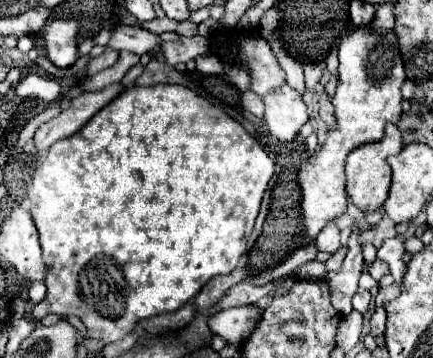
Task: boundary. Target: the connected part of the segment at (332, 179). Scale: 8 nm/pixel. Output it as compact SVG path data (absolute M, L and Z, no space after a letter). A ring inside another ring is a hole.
M367 26L363 28L353 28L347 32L347 36L343 38L343 42L339 44L339 84L337 90L333 94L333 106L335 106L335 118L337 118L337 126L329 130L327 140L321 144L319 152L311 158L307 158L305 162L301 162L299 172L297 172L297 182L301 188L301 224L303 224L303 242L299 244L299 248L309 246L315 242L315 238L319 236L319 232L335 218L339 218L341 214L347 212L347 194L345 194L345 158L351 150L369 144L369 142L379 142L383 138L383 128L387 122L399 122L403 110L401 110L401 84L405 82L405 68L403 68L403 60L395 42L395 34L389 32L385 36L369 32ZM375 36L379 36L379 40L383 42L381 46L375 46Z

